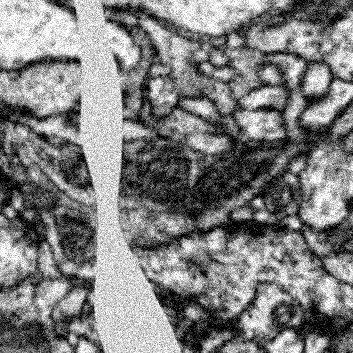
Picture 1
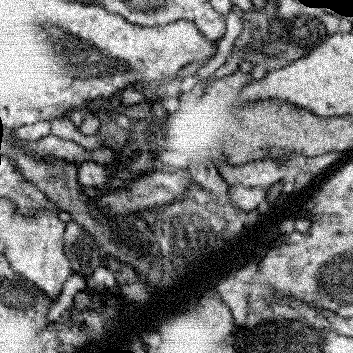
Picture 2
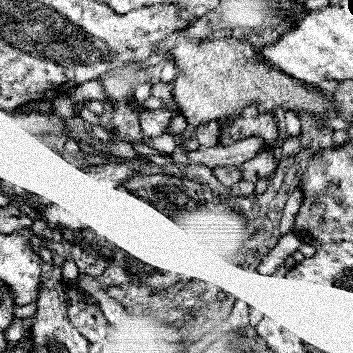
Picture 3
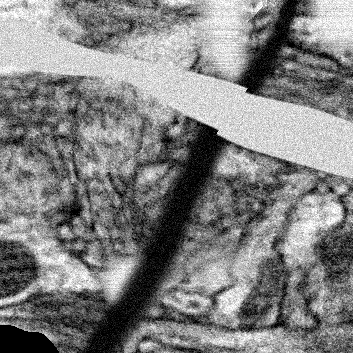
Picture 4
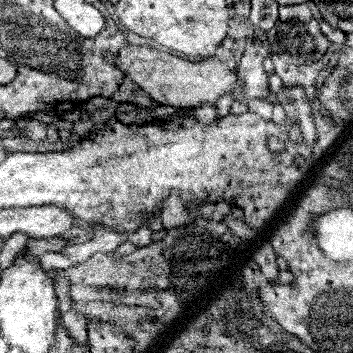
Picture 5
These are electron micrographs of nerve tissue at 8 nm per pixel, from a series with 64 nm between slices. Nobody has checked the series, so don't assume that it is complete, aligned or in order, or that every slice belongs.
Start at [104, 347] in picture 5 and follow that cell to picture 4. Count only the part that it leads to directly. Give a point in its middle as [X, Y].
[192, 301]

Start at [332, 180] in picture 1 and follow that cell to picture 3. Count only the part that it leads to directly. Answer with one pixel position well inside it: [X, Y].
[8, 256]

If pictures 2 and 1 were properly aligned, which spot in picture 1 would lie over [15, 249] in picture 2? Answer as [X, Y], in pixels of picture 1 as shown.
[350, 203]

